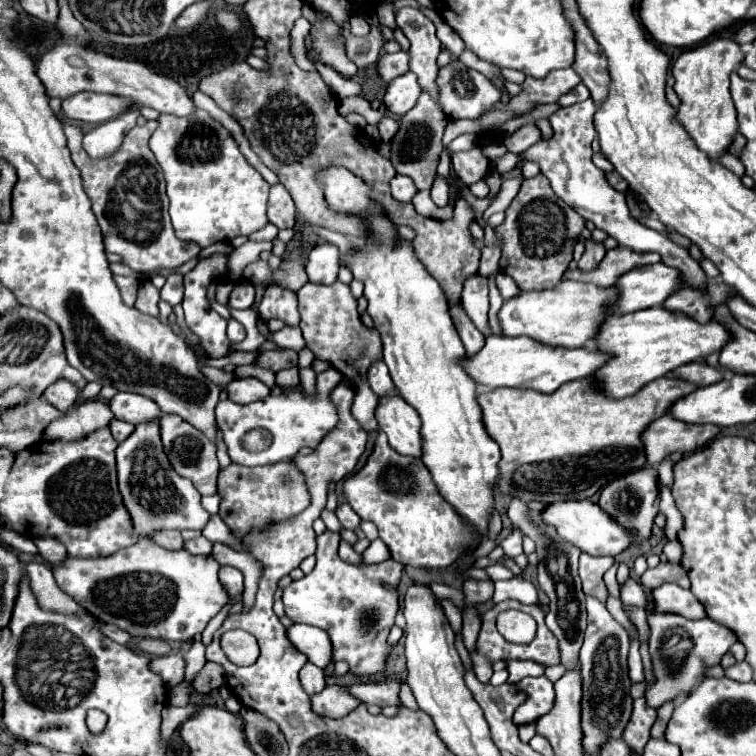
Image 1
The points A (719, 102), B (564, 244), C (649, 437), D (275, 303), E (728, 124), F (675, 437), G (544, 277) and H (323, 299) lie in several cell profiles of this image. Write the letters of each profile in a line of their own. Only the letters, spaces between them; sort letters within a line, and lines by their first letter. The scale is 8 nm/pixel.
A E
B G
C F
D
H

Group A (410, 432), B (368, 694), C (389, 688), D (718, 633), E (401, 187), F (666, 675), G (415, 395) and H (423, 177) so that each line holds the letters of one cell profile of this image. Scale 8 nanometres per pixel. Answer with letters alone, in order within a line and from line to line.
A
B C
D F
E
G
H

